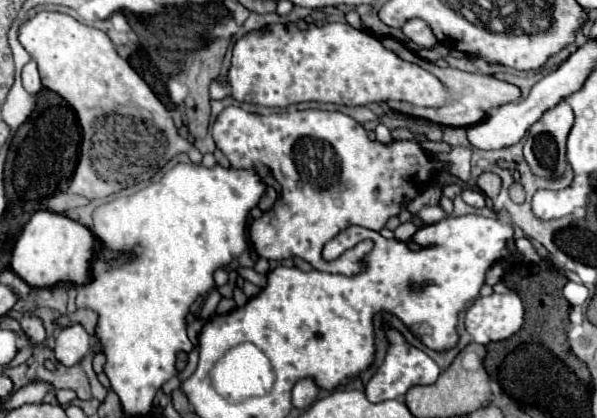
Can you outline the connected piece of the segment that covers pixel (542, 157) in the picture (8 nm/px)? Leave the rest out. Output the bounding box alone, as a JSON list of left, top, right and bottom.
[524,98,574,176]

